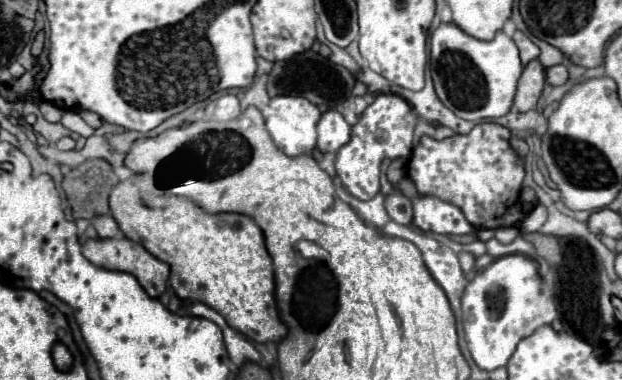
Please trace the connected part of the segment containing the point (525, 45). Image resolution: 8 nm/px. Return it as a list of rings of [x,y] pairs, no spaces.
[[[517,30],[517,32],[513,34],[513,40],[515,40],[515,44],[517,44],[519,52],[521,52],[521,62],[523,62],[523,66],[529,64],[533,58],[539,56],[539,48],[537,48],[523,32]]]

